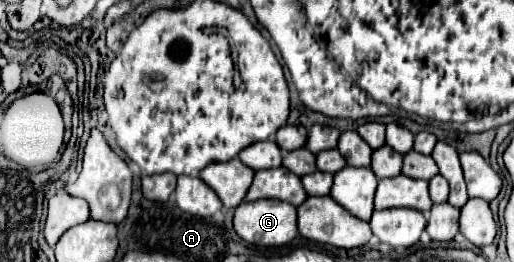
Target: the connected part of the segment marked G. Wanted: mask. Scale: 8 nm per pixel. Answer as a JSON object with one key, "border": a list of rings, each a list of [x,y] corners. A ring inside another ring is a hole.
{"border":[[[281,200],[241,202],[233,214],[233,228],[249,244],[283,246],[297,236],[297,210]]]}

